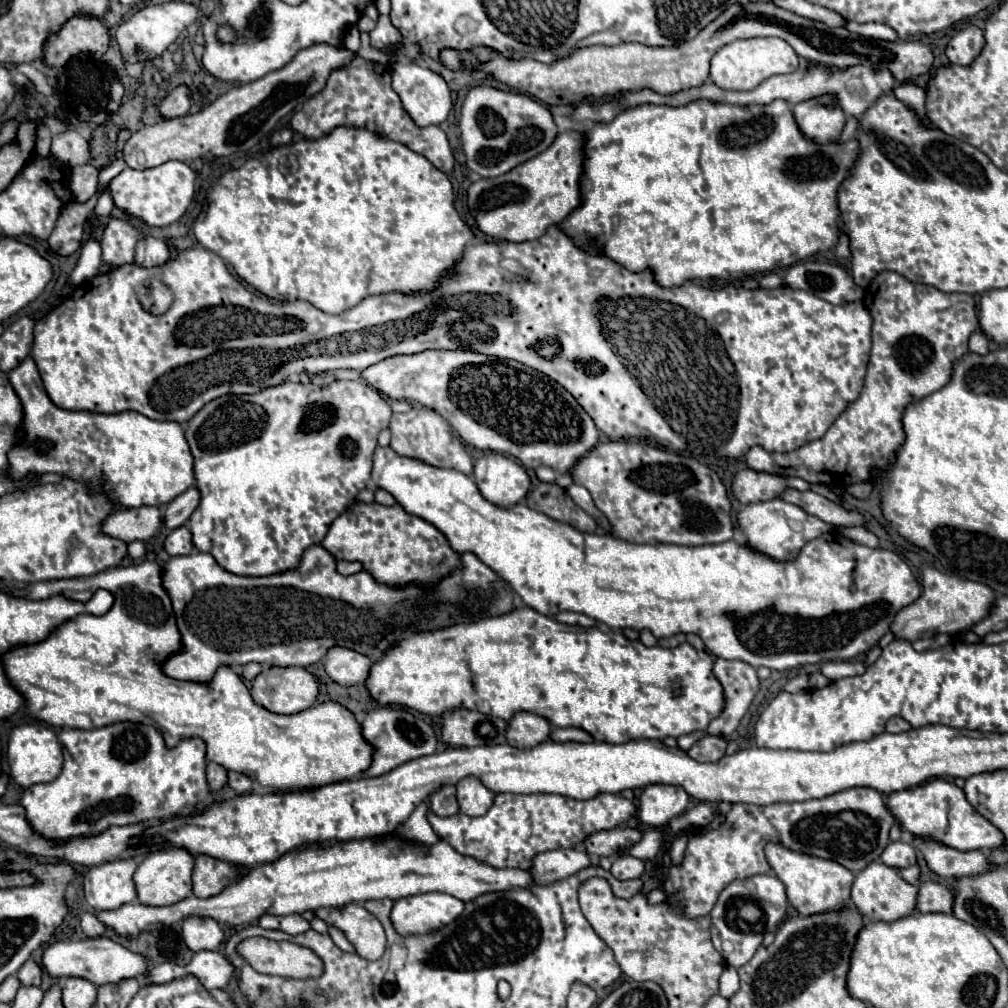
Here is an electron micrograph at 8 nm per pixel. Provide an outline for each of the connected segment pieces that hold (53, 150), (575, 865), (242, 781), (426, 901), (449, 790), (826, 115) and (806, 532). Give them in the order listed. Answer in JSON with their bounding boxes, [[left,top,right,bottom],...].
[[50,130,92,166],[532,848,592,884],[228,772,252,794],[392,892,462,936],[430,786,458,816],[792,100,846,144],[738,498,832,562]]

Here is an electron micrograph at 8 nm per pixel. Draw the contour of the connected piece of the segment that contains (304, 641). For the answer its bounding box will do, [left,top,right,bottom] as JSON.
[162,544,514,684]

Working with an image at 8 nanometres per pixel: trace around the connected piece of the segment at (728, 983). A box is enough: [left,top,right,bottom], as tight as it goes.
[720,966,740,998]

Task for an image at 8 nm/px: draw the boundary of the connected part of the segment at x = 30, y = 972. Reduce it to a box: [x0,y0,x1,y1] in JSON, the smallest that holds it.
[18,960,42,986]

